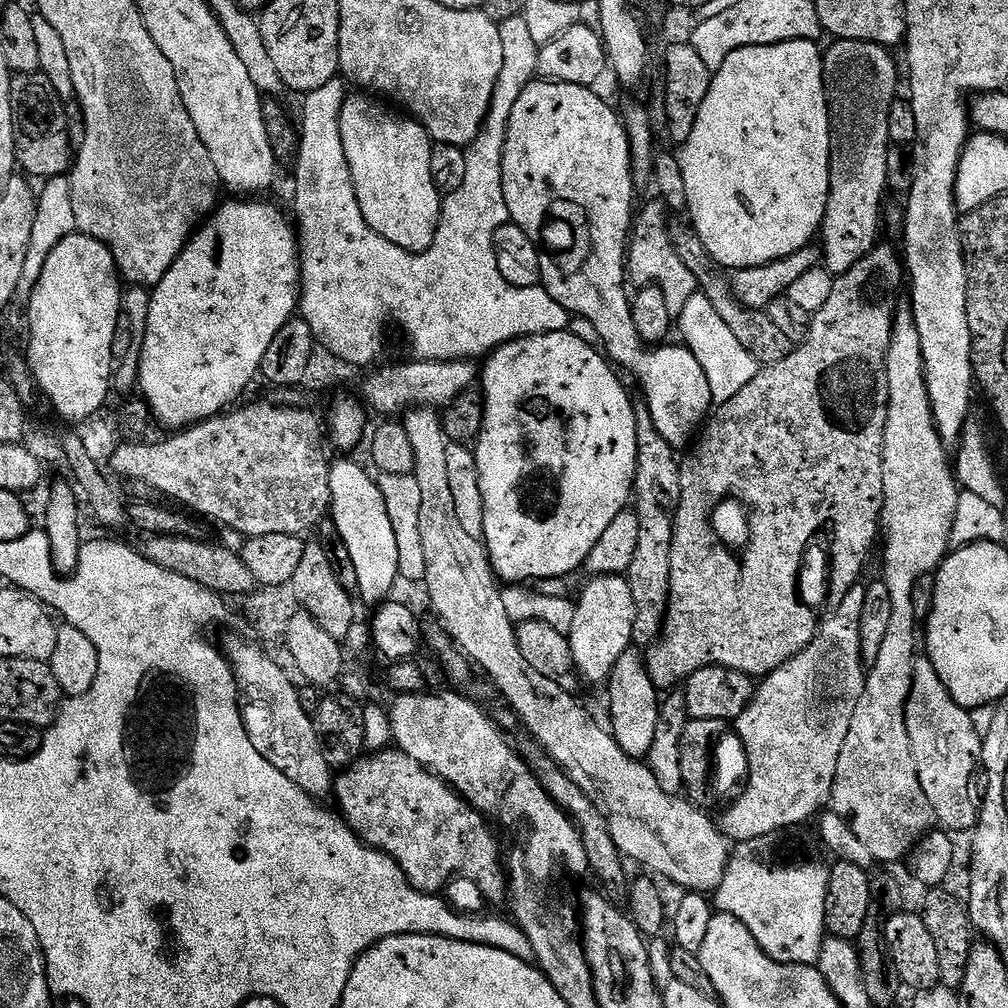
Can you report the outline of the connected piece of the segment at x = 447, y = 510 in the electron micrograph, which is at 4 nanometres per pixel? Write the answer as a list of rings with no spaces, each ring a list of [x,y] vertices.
[[[413,408],[403,413],[402,423],[411,445],[414,446],[412,476],[418,478],[421,506],[418,530],[422,533],[422,551],[426,554],[426,574],[422,584],[423,587],[428,587],[428,600],[432,603],[433,610],[440,615],[442,628],[460,652],[465,654],[479,671],[481,668],[492,679],[493,686],[504,695],[504,700],[509,704],[508,708],[514,713],[517,721],[521,725],[525,724],[529,734],[544,747],[543,753],[592,800],[605,819],[621,857],[641,864],[644,867],[641,869],[657,877],[665,876],[670,883],[684,888],[680,890],[701,894],[715,893],[722,882],[724,871],[728,868],[730,855],[729,841],[720,833],[717,821],[713,817],[711,820],[704,813],[705,809],[693,801],[662,790],[647,763],[626,755],[622,746],[618,746],[618,742],[612,737],[611,731],[605,725],[603,728],[572,697],[573,693],[569,689],[558,686],[558,682],[546,678],[546,674],[538,674],[538,670],[534,670],[534,666],[526,662],[522,650],[518,650],[512,619],[506,614],[506,606],[502,606],[502,584],[492,570],[492,563],[488,561],[488,549],[480,540],[470,538],[470,534],[466,534],[466,529],[458,523],[446,463],[446,450],[450,441],[444,433],[443,419],[431,408]]]

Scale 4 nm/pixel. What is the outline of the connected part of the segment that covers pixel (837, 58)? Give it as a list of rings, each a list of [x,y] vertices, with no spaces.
[[[837,40],[831,41],[829,48],[823,49],[824,58],[824,93],[828,103],[828,117],[832,120],[832,129],[830,130],[830,194],[828,195],[828,205],[824,215],[824,223],[820,225],[818,233],[819,239],[824,239],[822,243],[822,264],[832,273],[833,277],[840,276],[846,270],[850,270],[858,261],[869,252],[877,243],[876,231],[882,228],[882,212],[880,216],[880,199],[883,198],[884,192],[889,191],[888,179],[886,178],[886,154],[890,147],[888,135],[890,134],[890,106],[898,98],[896,92],[896,60],[883,47],[880,42],[870,40]]]

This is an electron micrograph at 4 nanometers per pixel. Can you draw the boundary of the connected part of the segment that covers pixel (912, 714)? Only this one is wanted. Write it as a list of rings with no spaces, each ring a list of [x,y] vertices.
[[[927,658],[917,659],[914,666],[904,717],[918,782],[922,782],[926,798],[930,798],[933,817],[939,823],[941,820],[949,833],[967,833],[976,825],[978,804],[975,799],[972,801],[972,775],[978,772],[982,734],[974,730],[971,711],[952,700],[942,678],[938,678],[938,670]]]

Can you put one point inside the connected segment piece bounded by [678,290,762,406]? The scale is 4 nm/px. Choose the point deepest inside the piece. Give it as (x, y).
(729, 367)

